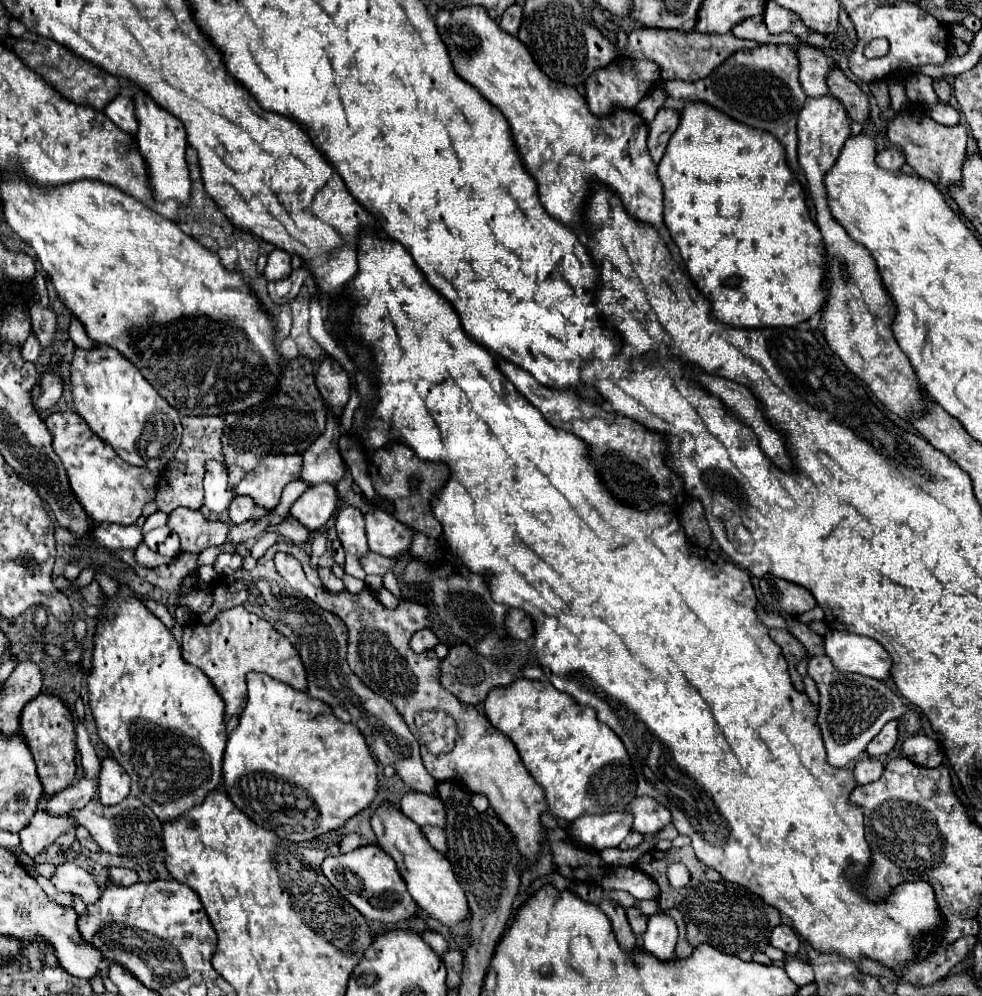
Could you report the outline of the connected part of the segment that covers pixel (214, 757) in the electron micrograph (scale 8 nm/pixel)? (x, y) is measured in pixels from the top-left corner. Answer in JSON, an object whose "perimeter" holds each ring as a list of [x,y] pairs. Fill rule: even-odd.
{"perimeter":[[[122,588],[116,600],[108,600],[102,608],[102,616],[104,620],[98,622],[94,636],[92,670],[88,676],[90,710],[98,726],[98,736],[110,748],[116,762],[128,772],[132,780],[130,796],[150,806],[158,820],[174,820],[186,810],[200,806],[206,796],[220,786],[220,760],[228,740],[224,702],[212,684],[208,684],[208,676],[204,676],[200,668],[184,662],[170,630],[146,610],[130,588]]]}

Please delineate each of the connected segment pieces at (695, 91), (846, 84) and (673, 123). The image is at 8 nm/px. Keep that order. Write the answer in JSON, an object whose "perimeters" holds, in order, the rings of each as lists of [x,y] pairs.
{"perimeters":[[[[764,44],[754,50],[740,50],[704,80],[692,84],[662,82],[662,86],[668,98],[702,100],[742,124],[774,134],[786,148],[790,168],[798,174],[800,166],[796,158],[796,148],[798,148],[796,122],[798,122],[798,112],[804,106],[806,94],[798,82],[800,60],[796,52],[798,48],[788,44]]],[[[840,68],[830,70],[826,84],[830,88],[830,94],[846,106],[850,120],[864,122],[868,118],[868,98],[864,102],[864,92],[852,80],[848,80]]],[[[660,108],[656,118],[650,122],[650,134],[648,134],[648,150],[652,160],[658,164],[666,152],[666,144],[670,136],[678,128],[680,114],[672,108]]]]}

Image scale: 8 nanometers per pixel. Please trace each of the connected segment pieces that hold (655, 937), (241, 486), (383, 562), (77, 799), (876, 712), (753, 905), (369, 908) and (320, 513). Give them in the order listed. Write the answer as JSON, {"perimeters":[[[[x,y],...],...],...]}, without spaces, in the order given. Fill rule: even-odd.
{"perimeters":[[[[664,912],[652,914],[648,918],[648,928],[642,936],[642,946],[646,952],[652,952],[660,960],[674,958],[674,946],[676,946],[678,930],[674,918],[670,918]]],[[[268,454],[234,486],[234,494],[248,496],[256,506],[272,510],[280,502],[284,486],[298,480],[300,468],[300,454]]],[[[368,552],[368,556],[362,560],[362,564],[364,564],[364,572],[366,574],[380,574],[380,576],[384,576],[388,570],[394,570],[396,560],[380,556],[380,554],[374,554],[374,552]]],[[[84,778],[78,784],[68,786],[64,792],[58,792],[56,796],[52,796],[48,800],[46,812],[50,816],[70,816],[72,810],[80,810],[92,800],[92,796],[96,794],[96,788],[98,788],[98,780]]],[[[828,656],[812,658],[808,662],[808,674],[814,678],[820,690],[818,728],[826,744],[828,762],[832,766],[840,768],[856,762],[886,722],[898,720],[908,712],[902,698],[894,690],[890,690],[882,680],[852,672],[840,672],[832,664],[832,660],[828,660]]],[[[692,846],[684,848],[670,848],[666,852],[660,850],[648,850],[636,864],[642,872],[652,876],[656,884],[660,886],[660,908],[678,908],[686,920],[686,940],[696,946],[700,942],[708,942],[716,946],[718,950],[724,950],[728,954],[740,956],[742,960],[752,960],[754,952],[764,952],[764,948],[770,944],[772,928],[780,924],[780,912],[772,906],[764,904],[760,896],[752,894],[740,884],[734,884],[726,878],[722,878],[716,870],[706,868],[700,860],[696,860]],[[670,864],[684,864],[690,872],[690,882],[684,888],[672,888],[666,876],[666,870]]],[[[366,844],[338,856],[326,856],[320,868],[324,876],[332,882],[332,886],[368,920],[392,924],[398,920],[406,920],[416,912],[416,904],[408,894],[406,884],[398,874],[394,860],[386,856],[386,852],[376,844]]],[[[318,484],[316,488],[308,488],[308,490],[292,504],[290,514],[292,514],[294,518],[298,518],[298,522],[302,522],[306,528],[318,530],[318,528],[322,528],[322,526],[328,522],[328,518],[330,518],[330,516],[334,514],[334,510],[336,510],[336,506],[338,506],[338,490],[336,490],[336,486],[334,486],[334,484]]]]}

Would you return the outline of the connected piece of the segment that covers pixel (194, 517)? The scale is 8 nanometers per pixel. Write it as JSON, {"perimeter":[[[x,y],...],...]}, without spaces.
{"perimeter":[[[176,508],[168,516],[168,526],[180,536],[180,550],[200,554],[208,546],[226,542],[228,526],[222,522],[208,522],[202,512],[190,508]]]}

